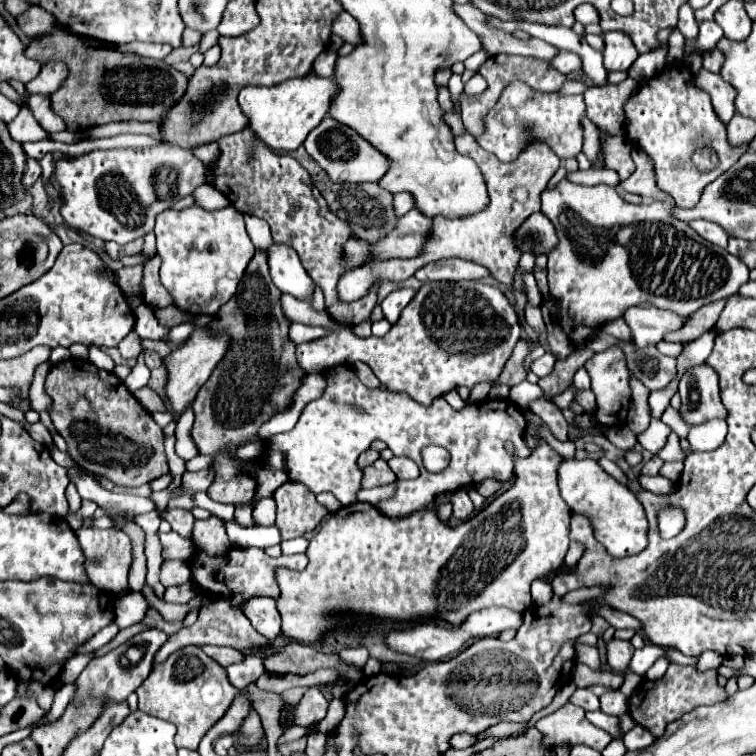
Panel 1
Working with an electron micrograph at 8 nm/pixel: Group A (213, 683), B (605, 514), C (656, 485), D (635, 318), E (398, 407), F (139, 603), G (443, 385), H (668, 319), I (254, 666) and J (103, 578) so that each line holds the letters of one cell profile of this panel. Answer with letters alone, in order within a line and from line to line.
A
B
C
D H
E
F
G
I
J

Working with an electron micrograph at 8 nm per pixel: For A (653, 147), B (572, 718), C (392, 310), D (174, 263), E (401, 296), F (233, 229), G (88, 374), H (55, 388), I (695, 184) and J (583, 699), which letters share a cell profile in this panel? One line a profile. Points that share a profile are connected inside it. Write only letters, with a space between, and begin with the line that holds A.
A I
B
C E
D F
G H
J

